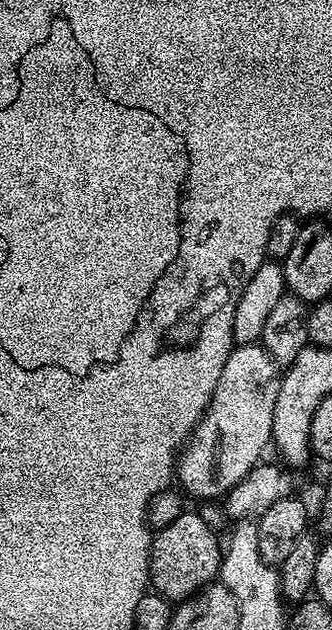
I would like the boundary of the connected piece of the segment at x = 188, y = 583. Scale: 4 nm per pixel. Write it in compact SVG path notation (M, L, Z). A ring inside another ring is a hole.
M201 513L178 514L162 531L155 533L150 548L150 586L153 593L164 596L171 604L179 604L204 589L219 577L223 547L218 547L219 535L204 524Z

